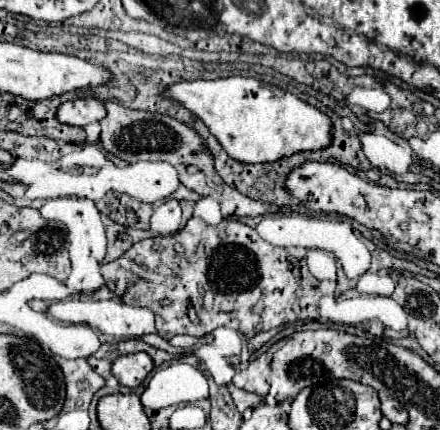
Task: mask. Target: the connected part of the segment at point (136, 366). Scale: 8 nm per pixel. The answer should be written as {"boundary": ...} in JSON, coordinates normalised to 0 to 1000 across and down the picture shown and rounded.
{"boundary":[[[330,819],[270,828],[257,837],[257,874],[270,884],[275,898],[311,902],[330,884],[330,874],[348,860],[348,837]]]}

